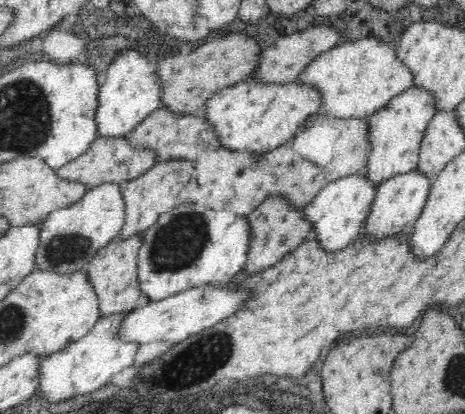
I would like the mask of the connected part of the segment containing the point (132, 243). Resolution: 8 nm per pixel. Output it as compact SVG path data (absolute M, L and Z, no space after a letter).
M143 233L133 234L126 238L119 237L110 241L93 256L86 267L87 274L97 290L101 316L119 313L125 308L133 309L144 303L139 280L139 249L143 243Z

